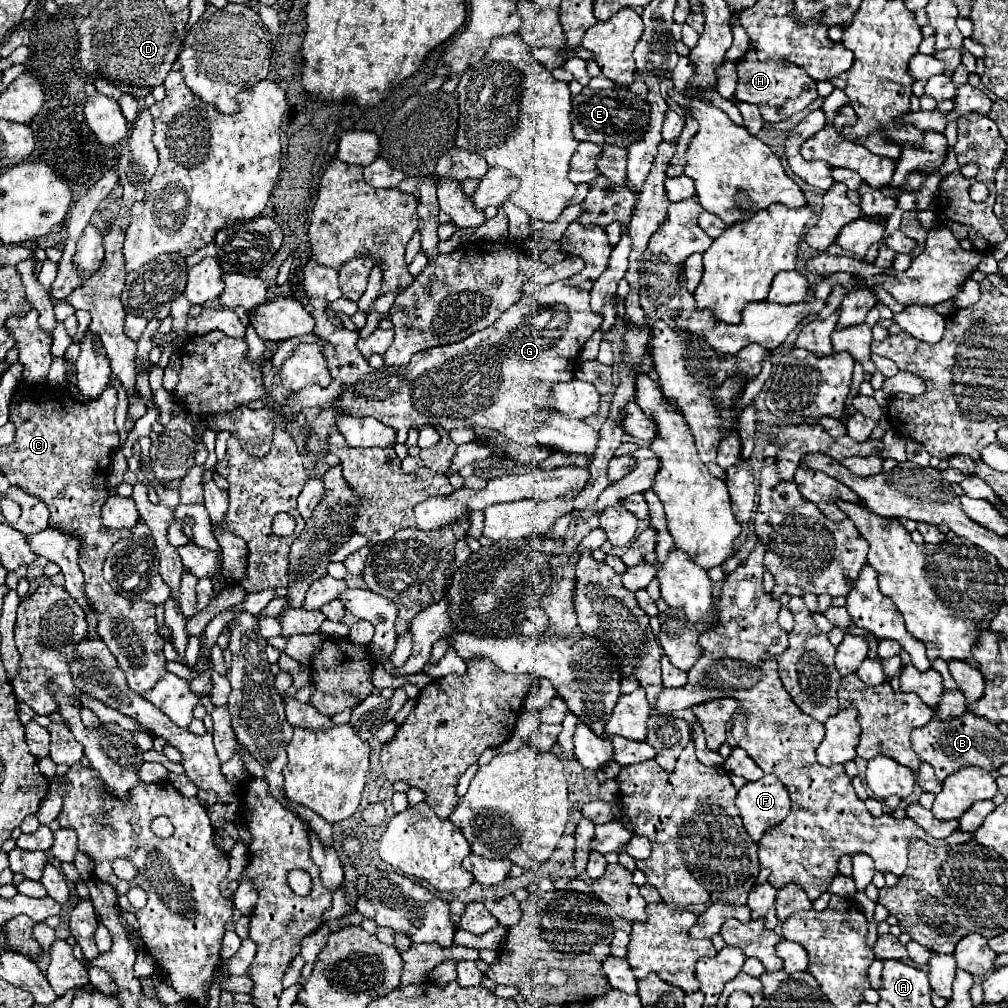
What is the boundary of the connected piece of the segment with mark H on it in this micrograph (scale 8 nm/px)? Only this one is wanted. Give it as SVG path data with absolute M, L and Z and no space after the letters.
M750 49L736 65L738 71L738 87L736 87L736 99L738 101L746 101L746 103L754 103L760 107L760 113L764 117L764 121L768 123L778 123L782 119L788 119L790 115L806 109L816 97L816 83L814 79L810 79L810 75L790 63L790 61L758 61L754 51Z

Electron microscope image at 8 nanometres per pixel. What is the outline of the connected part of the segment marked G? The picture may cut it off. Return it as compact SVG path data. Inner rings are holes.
M574 221L560 241L568 253L585 260L586 265L580 273L550 283L536 293L522 295L518 303L504 311L490 327L456 345L426 349L416 353L408 365L384 365L380 369L372 369L358 351L356 341L360 335L356 331L336 329L326 315L326 305L342 297L338 273L308 261L304 269L304 289L314 307L314 333L326 345L324 351L330 375L340 379L346 389L346 395L340 401L334 401L334 407L340 407L350 415L368 415L384 421L384 425L396 429L396 439L400 443L406 441L412 427L438 423L446 431L474 425L488 427L520 445L540 445L534 439L536 417L540 415L538 405L550 399L552 385L574 379L576 359L584 343L602 323L602 317L590 309L590 289L606 269L612 251L606 229L600 225L586 227ZM528 317L532 317L530 325L524 323Z

